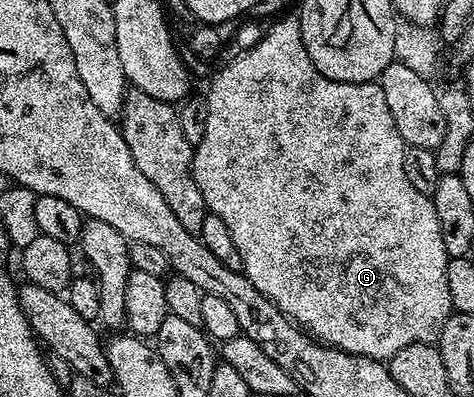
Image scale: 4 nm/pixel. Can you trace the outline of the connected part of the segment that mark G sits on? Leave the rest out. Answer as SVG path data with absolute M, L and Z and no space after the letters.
M276 17L259 42L253 43L248 50L246 47L232 62L220 65L219 75L217 70L210 79L211 87L205 91L205 136L201 136L191 156L193 180L197 188L201 188L208 211L221 216L225 228L229 228L233 235L233 244L237 244L237 252L241 252L242 271L253 288L257 288L257 292L264 294L286 318L311 337L326 346L380 360L391 359L401 352L401 348L414 342L438 343L445 320L453 313L449 284L445 281L448 259L445 240L441 240L441 224L437 220L434 201L417 192L417 188L409 184L409 176L405 176L405 144L401 132L397 132L397 124L393 124L393 112L389 112L383 87L378 81L338 82L329 80L329 76L321 76L313 60L309 60L309 52L305 52L298 17L287 17Z

